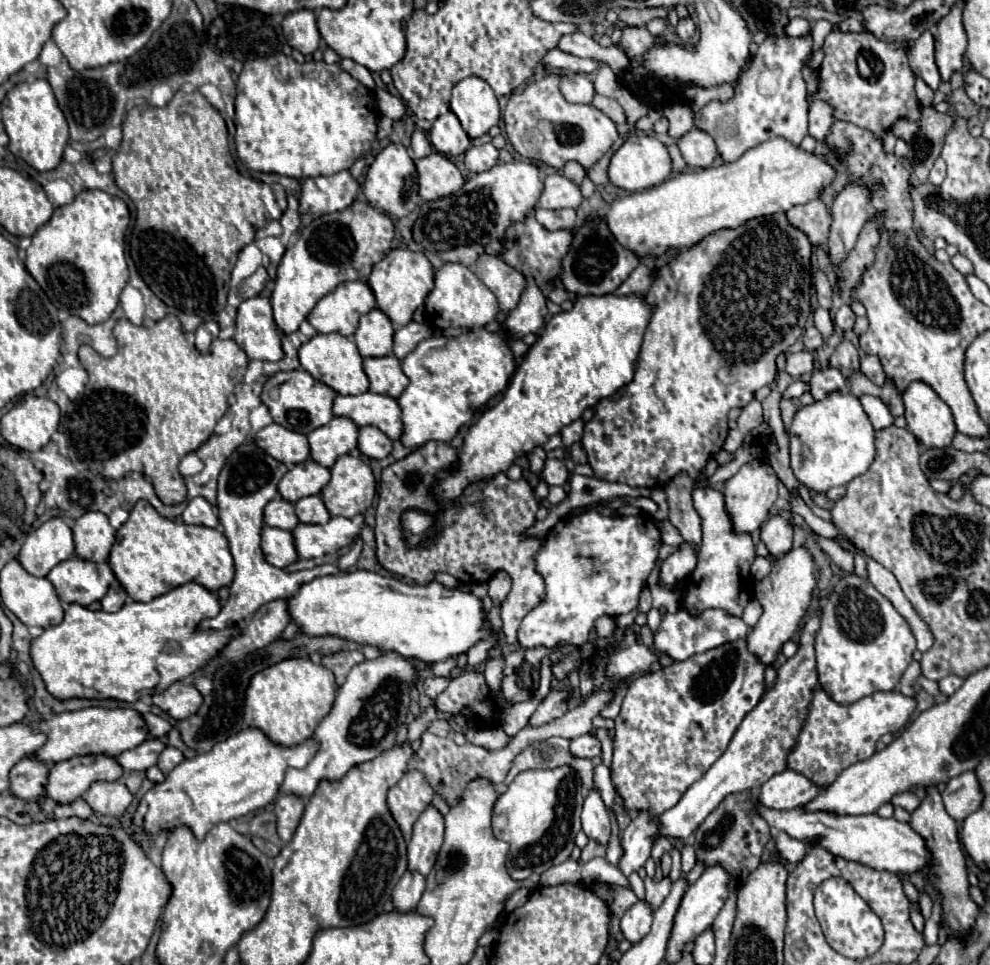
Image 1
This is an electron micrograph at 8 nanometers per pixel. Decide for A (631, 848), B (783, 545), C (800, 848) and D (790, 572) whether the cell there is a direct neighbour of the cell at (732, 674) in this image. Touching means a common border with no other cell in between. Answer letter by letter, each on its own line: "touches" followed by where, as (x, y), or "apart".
A: touches (644, 810)
B: apart
C: apart
D: touches (754, 653)

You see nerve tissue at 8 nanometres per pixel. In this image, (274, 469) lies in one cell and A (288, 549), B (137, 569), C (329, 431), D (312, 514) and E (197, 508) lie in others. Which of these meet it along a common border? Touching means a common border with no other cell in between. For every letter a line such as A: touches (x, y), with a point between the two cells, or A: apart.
A: touches (263, 551)
B: touches (230, 553)
C: apart
D: apart
E: touches (218, 517)

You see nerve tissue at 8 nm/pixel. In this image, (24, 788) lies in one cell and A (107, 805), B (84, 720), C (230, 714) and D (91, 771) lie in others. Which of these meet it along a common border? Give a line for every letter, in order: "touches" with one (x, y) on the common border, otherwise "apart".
A: apart
B: touches (41, 760)
C: apart
D: touches (47, 781)

